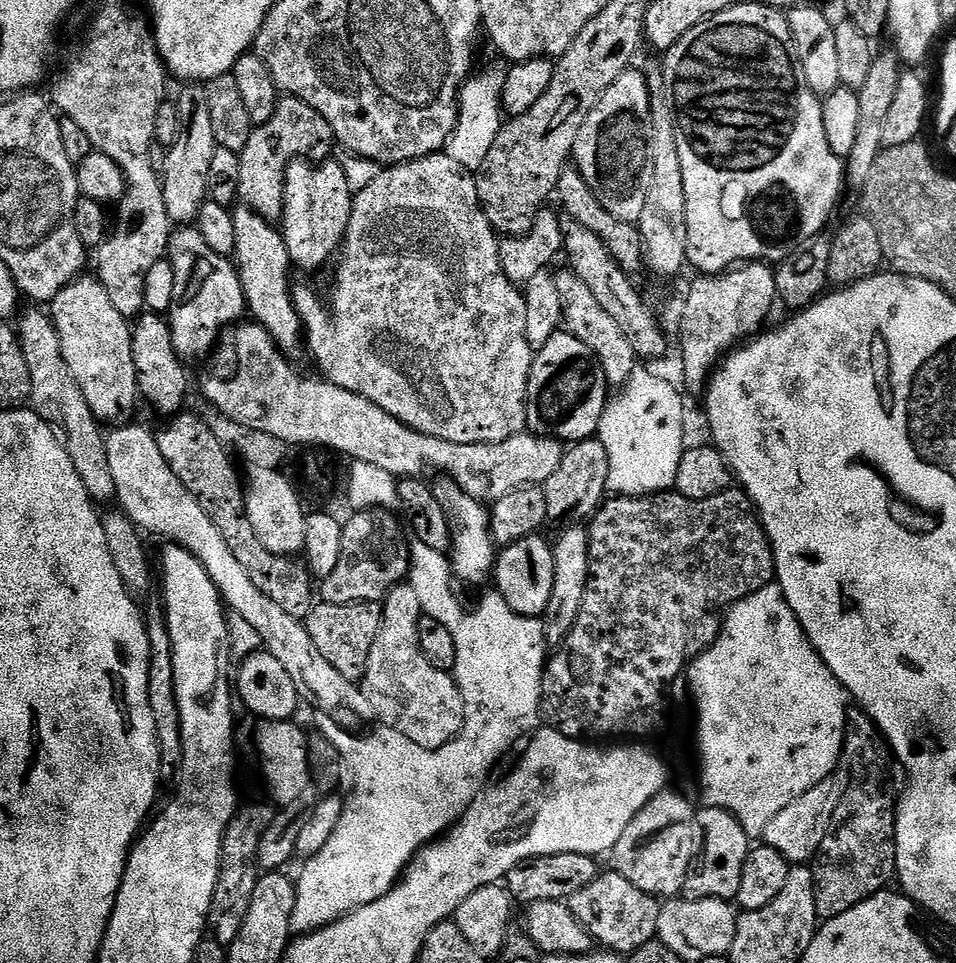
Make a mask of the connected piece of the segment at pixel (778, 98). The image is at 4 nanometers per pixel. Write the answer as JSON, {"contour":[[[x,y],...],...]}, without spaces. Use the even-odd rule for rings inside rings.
{"contour":[[[763,2],[756,4],[740,4],[733,3],[732,7],[727,8],[722,14],[714,14],[708,20],[703,20],[698,26],[694,26],[694,30],[690,30],[683,36],[674,47],[669,50],[663,57],[664,60],[664,80],[672,87],[671,107],[674,112],[674,127],[676,130],[676,141],[678,142],[678,158],[682,158],[682,186],[686,190],[686,260],[689,265],[693,264],[697,268],[697,273],[706,276],[718,276],[721,272],[726,272],[730,268],[737,267],[741,262],[779,262],[785,260],[786,257],[796,251],[801,244],[807,244],[816,236],[821,235],[825,231],[824,227],[828,224],[828,219],[832,216],[832,211],[836,208],[836,202],[840,198],[840,186],[844,186],[846,182],[846,164],[841,157],[834,154],[834,150],[830,150],[830,142],[826,142],[826,126],[822,126],[822,110],[824,109],[821,97],[816,96],[810,90],[810,86],[806,86],[806,82],[800,73],[800,65],[794,55],[793,49],[790,47],[790,37],[788,35],[788,18],[787,15],[779,8],[767,8]],[[732,20],[752,20],[752,24],[732,24]]]}

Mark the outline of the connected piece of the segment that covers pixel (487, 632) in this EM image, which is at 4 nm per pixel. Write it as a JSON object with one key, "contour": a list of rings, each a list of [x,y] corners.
{"contour":[[[413,539],[410,544],[410,583],[414,594],[418,594],[421,613],[442,622],[442,626],[450,630],[450,638],[454,638],[454,675],[456,685],[464,695],[464,728],[455,740],[446,742],[446,746],[423,748],[412,745],[410,738],[387,726],[369,736],[356,736],[360,734],[343,728],[337,720],[331,720],[323,714],[317,715],[315,727],[323,736],[330,738],[330,742],[334,742],[344,765],[341,789],[345,798],[339,822],[328,844],[307,857],[303,861],[304,869],[300,877],[295,877],[292,930],[296,934],[325,928],[345,913],[384,896],[404,875],[404,869],[413,856],[425,844],[431,844],[445,835],[464,812],[477,803],[476,795],[483,790],[496,763],[511,750],[516,739],[519,741],[525,733],[537,727],[539,721],[536,719],[540,716],[540,691],[546,685],[546,657],[550,652],[550,646],[544,638],[543,619],[520,616],[510,610],[502,594],[495,590],[489,590],[473,608],[467,608],[456,593],[458,584],[449,557],[418,539]]]}

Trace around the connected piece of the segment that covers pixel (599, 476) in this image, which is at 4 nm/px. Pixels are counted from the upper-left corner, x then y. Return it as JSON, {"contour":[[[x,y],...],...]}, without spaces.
{"contour":[[[598,438],[575,441],[565,451],[554,474],[550,474],[542,486],[548,520],[560,524],[559,526],[572,526],[587,521],[606,499],[609,472],[610,458],[602,441]]]}

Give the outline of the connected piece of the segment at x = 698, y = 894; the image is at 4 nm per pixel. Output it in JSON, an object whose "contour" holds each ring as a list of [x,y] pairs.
{"contour":[[[703,807],[700,811],[696,824],[702,837],[702,872],[698,879],[691,879],[687,883],[687,893],[696,898],[733,901],[740,889],[741,872],[750,851],[749,835],[739,820],[723,808]]]}

